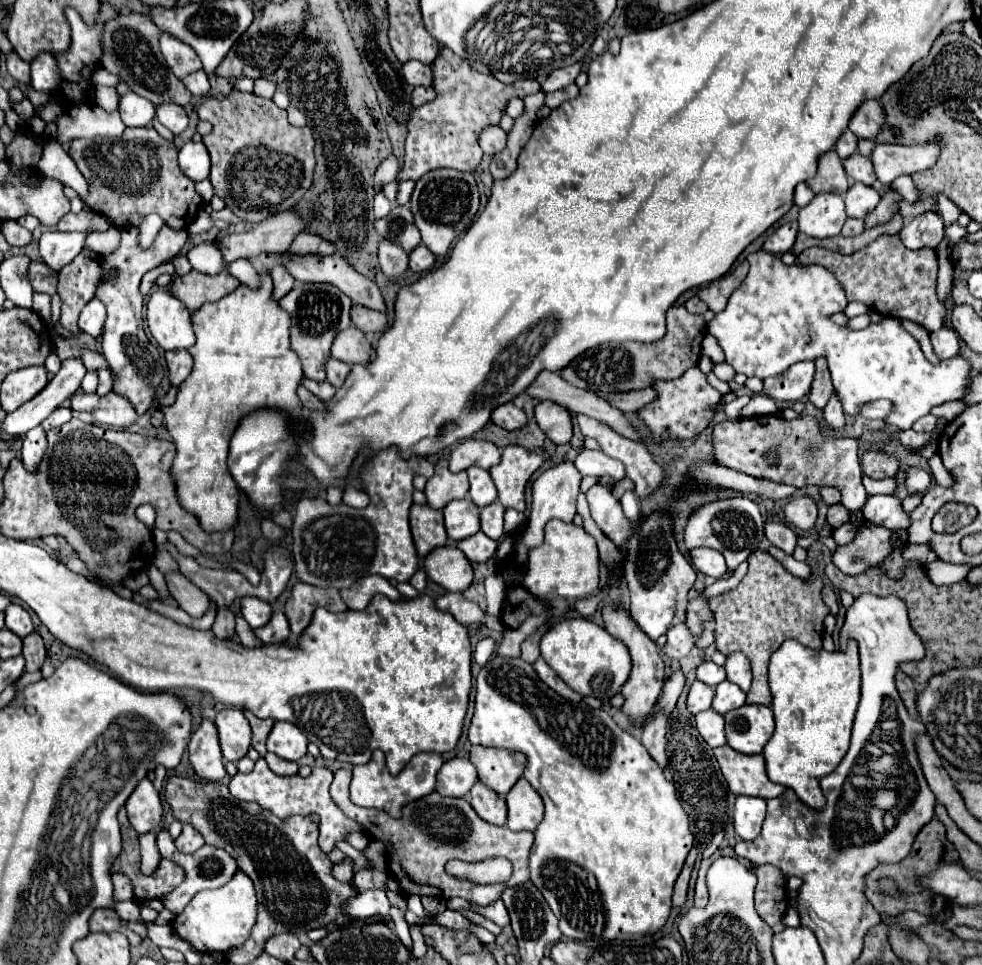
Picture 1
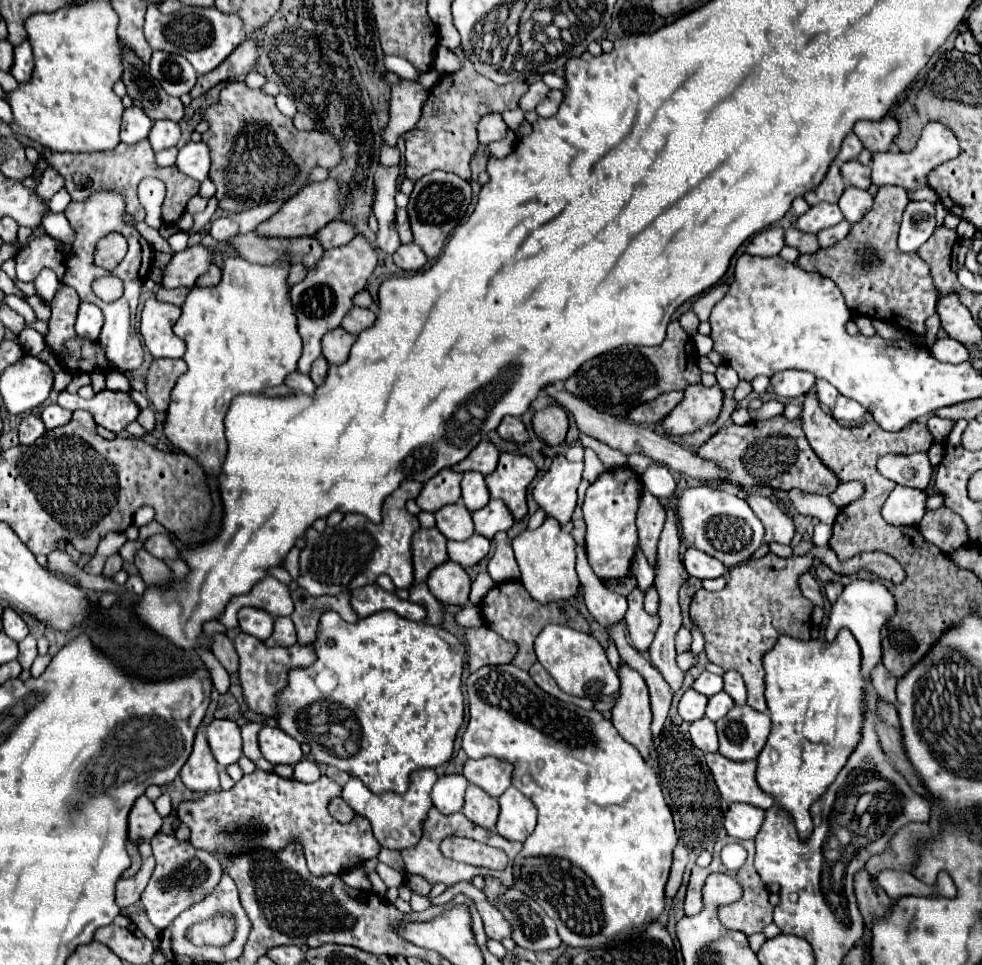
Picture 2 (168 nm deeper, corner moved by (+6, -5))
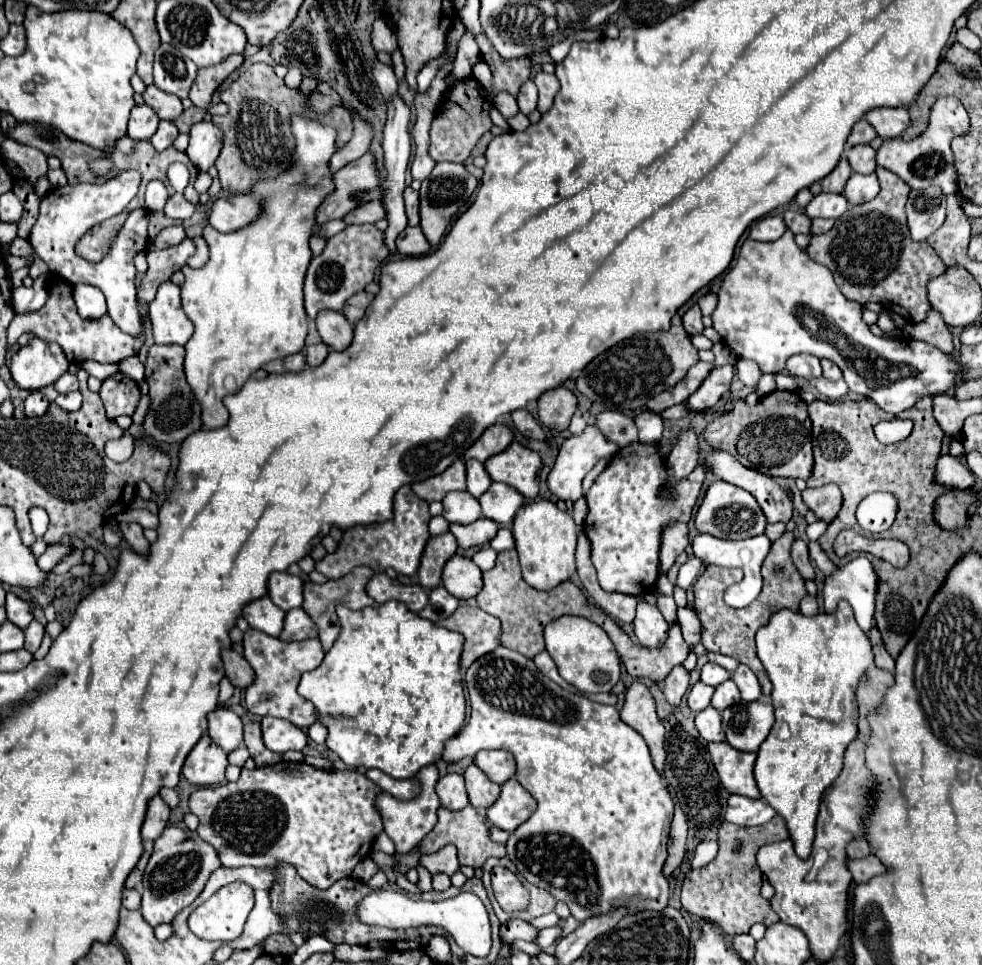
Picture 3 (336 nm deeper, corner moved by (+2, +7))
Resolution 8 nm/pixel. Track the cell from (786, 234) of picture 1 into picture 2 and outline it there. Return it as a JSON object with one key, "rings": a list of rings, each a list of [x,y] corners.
{"rings":[[[768,228],[758,232],[750,244],[748,244],[748,254],[754,256],[776,256],[784,248],[784,230],[782,228]]]}

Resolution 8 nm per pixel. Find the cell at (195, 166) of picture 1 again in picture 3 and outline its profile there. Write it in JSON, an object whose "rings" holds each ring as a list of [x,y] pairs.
{"rings":[[[196,122],[190,128],[190,146],[186,154],[200,172],[208,172],[208,168],[216,162],[220,150],[222,132],[214,122]]]}

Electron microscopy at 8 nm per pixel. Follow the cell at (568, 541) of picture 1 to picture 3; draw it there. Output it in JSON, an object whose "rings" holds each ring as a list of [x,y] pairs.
{"rings":[[[550,500],[524,504],[512,520],[514,546],[520,560],[522,578],[536,590],[556,588],[562,580],[568,580],[576,572],[574,552],[576,552],[576,536],[580,534],[580,530],[582,526],[574,524],[572,516],[558,510],[556,504]]]}

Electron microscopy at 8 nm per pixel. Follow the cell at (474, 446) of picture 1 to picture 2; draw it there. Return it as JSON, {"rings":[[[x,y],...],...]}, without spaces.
{"rings":[[[482,440],[472,452],[470,456],[466,456],[466,460],[458,462],[452,466],[454,472],[466,472],[466,470],[486,470],[486,472],[494,472],[496,464],[498,464],[498,456],[500,452],[496,450],[496,446],[488,440]]]}

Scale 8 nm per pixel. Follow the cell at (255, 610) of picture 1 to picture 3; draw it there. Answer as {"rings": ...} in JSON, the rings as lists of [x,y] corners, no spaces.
{"rings":[[[260,598],[260,600],[254,600],[252,604],[248,604],[244,608],[244,618],[246,622],[254,628],[254,630],[260,630],[268,636],[278,636],[284,628],[284,612],[268,598]]]}

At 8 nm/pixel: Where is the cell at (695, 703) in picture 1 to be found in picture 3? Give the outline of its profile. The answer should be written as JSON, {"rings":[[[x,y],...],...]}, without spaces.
{"rings":[[[696,682],[690,692],[688,692],[688,706],[694,710],[694,712],[700,712],[704,708],[710,706],[710,700],[712,700],[712,694],[714,694],[714,688],[712,686],[706,686],[702,682]]]}

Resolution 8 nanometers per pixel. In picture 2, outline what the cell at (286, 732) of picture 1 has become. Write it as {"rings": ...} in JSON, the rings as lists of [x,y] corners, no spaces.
{"rings":[[[264,726],[258,740],[262,756],[270,764],[296,764],[302,758],[300,744],[276,726]]]}

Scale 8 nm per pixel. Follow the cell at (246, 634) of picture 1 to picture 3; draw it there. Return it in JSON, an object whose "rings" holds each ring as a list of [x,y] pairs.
{"rings":[[[248,630],[244,634],[244,658],[256,672],[256,680],[246,688],[246,708],[258,716],[276,716],[284,718],[298,728],[310,728],[318,720],[318,710],[312,702],[304,700],[296,688],[300,676],[306,670],[314,670],[324,660],[324,650],[320,640],[302,640],[302,642],[284,642],[280,638],[270,638],[264,632]]]}

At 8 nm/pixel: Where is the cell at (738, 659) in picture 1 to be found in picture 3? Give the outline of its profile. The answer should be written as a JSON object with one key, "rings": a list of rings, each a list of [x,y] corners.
{"rings":[[[740,664],[740,666],[736,668],[732,680],[734,680],[736,686],[740,688],[740,694],[742,694],[742,700],[744,700],[744,702],[756,702],[756,700],[762,698],[760,682],[758,682],[756,674],[754,674],[748,666]]]}

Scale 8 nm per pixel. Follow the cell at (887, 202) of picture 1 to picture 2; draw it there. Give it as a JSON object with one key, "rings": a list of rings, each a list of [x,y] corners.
{"rings":[[[882,186],[874,198],[872,210],[852,226],[842,244],[822,248],[816,254],[800,254],[798,266],[820,272],[836,282],[846,298],[846,306],[856,314],[880,318],[896,324],[916,336],[926,334],[926,320],[936,312],[938,294],[932,286],[926,262],[918,254],[904,254],[896,246],[898,228],[906,210],[908,196],[898,186]]]}

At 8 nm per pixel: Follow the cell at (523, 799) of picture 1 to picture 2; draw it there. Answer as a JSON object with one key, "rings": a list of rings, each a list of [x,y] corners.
{"rings":[[[510,786],[500,798],[500,816],[496,822],[496,832],[506,840],[524,842],[536,826],[536,808],[530,798],[526,798],[518,788]]]}

